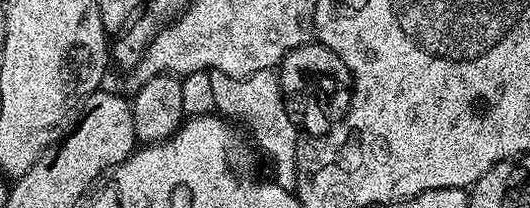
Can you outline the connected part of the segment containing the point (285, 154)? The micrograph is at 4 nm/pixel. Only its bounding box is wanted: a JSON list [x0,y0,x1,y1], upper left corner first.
[209,69,301,192]

